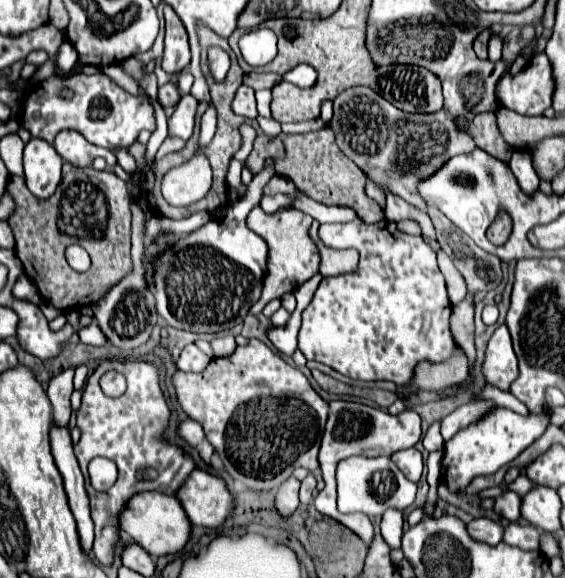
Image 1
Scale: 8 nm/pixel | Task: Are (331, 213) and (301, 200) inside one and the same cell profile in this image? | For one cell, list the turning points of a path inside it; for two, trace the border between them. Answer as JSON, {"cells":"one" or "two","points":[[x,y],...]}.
{"cells":"one","points":[[316,209]]}

